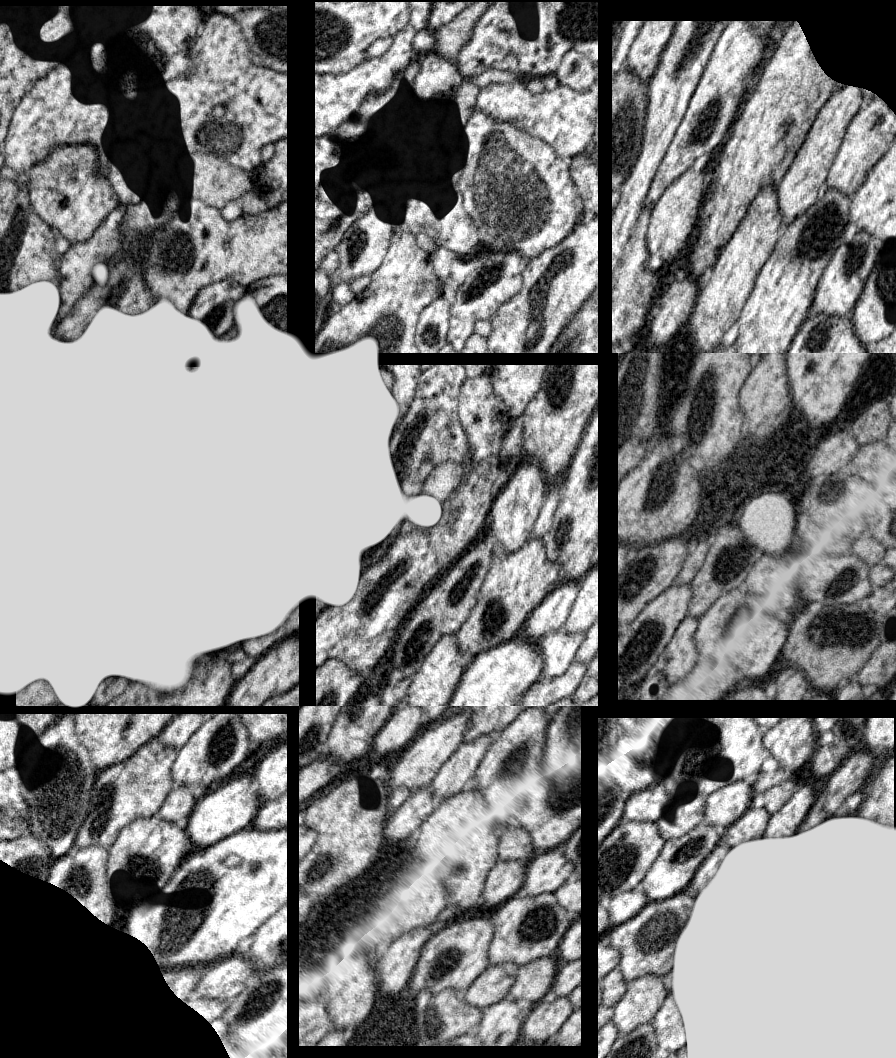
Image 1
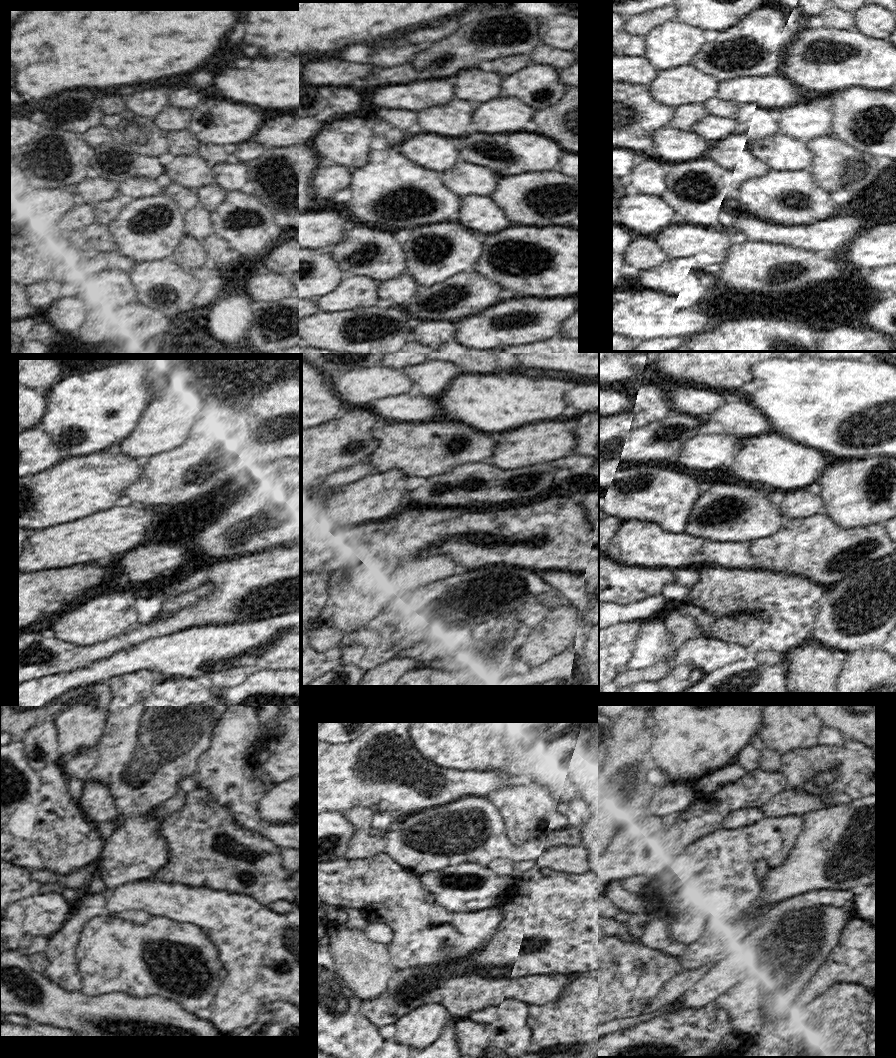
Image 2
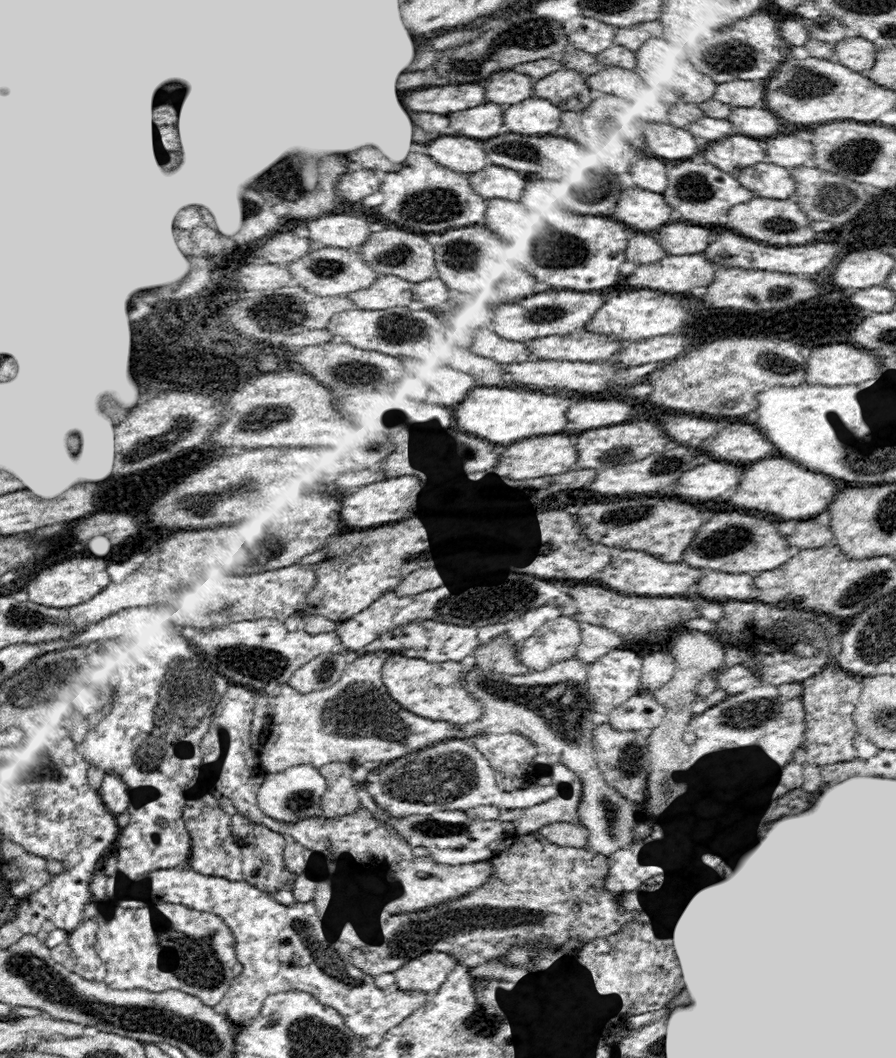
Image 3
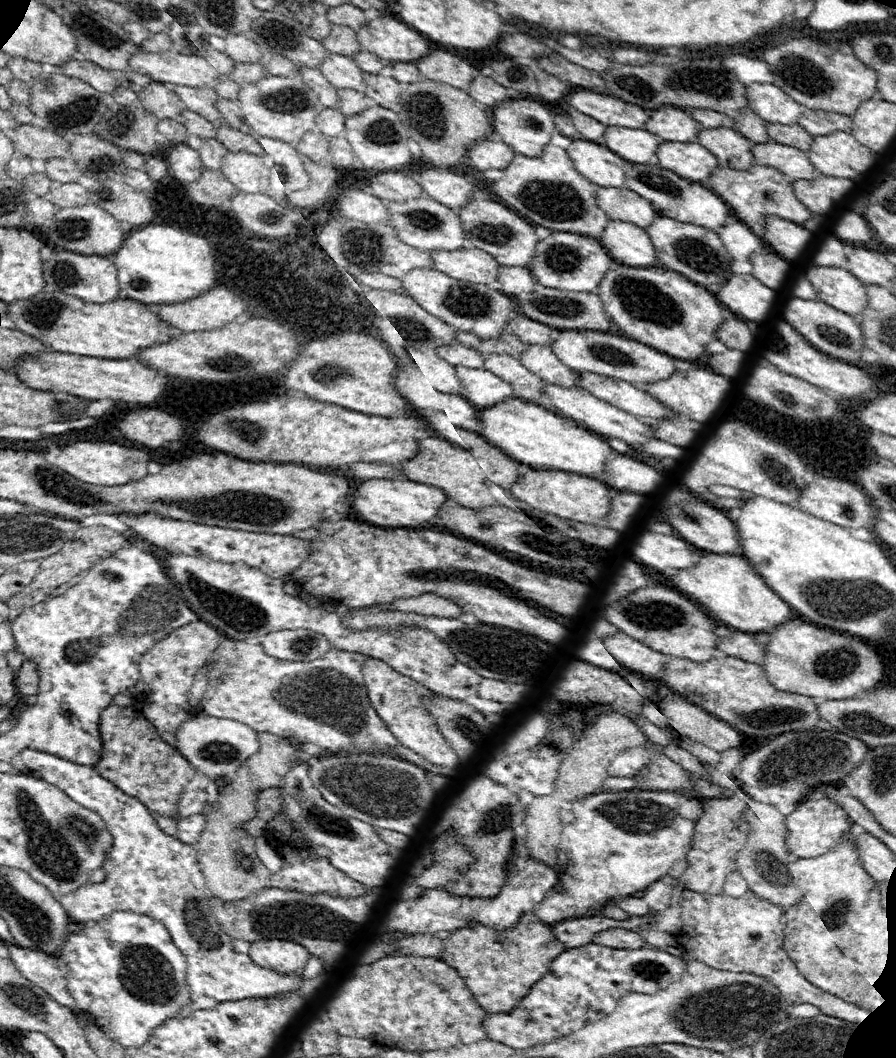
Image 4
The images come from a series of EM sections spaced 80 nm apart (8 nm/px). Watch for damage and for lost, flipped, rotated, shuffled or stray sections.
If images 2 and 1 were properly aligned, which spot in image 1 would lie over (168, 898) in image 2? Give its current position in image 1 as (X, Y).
(377, 83)

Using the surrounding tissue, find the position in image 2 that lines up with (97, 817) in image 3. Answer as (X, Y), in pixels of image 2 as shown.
(81, 830)

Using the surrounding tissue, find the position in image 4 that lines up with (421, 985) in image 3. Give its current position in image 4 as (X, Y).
(264, 970)

